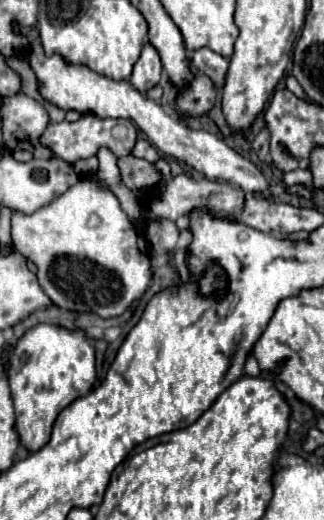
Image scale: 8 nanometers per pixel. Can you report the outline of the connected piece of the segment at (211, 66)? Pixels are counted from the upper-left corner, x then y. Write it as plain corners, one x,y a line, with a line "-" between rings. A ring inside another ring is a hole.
210,48
196,50
192,54
192,58
190,58
190,64
192,64
192,68
196,68
202,74
210,76
216,84
224,82
224,76
226,76
226,70
228,70
228,62
220,54
212,52

